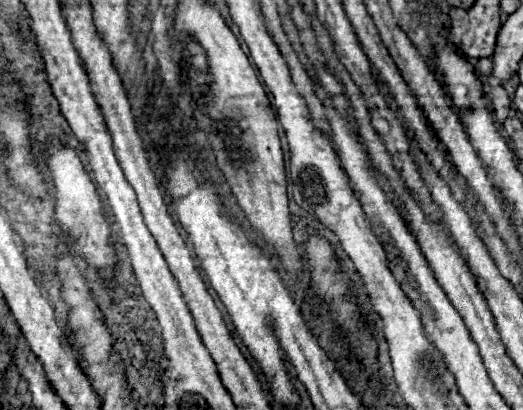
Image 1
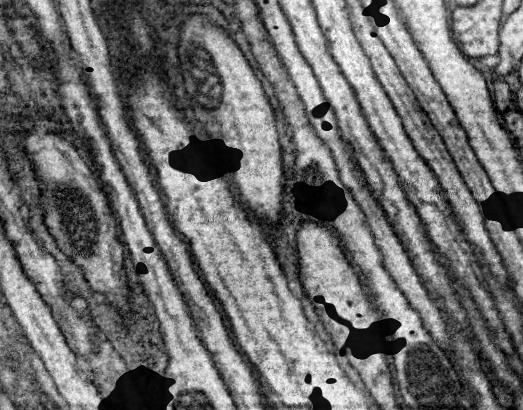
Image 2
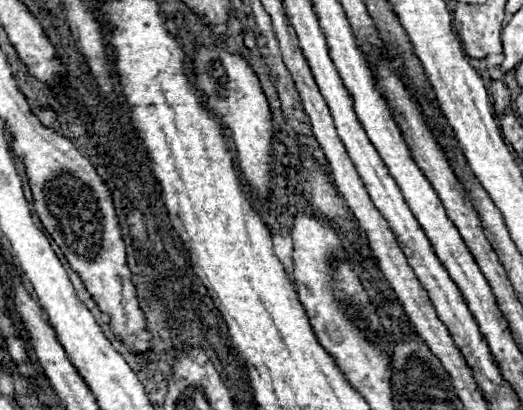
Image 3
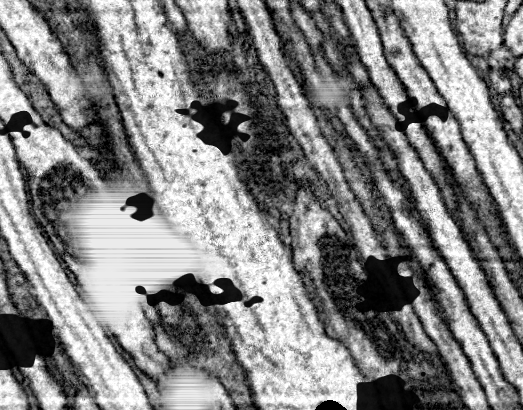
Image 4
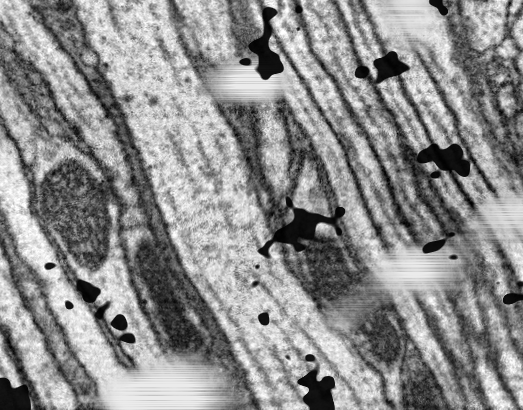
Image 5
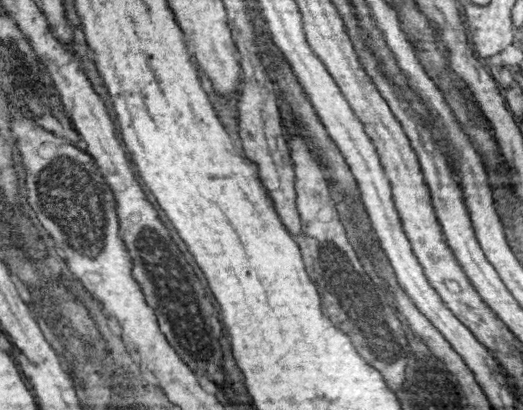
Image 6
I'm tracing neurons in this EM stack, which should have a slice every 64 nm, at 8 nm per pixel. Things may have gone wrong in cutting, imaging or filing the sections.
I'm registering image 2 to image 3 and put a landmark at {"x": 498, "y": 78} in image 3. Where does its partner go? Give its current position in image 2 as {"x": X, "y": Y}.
{"x": 498, "y": 73}

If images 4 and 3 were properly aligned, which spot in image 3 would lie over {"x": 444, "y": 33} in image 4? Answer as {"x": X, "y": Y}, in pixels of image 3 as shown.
{"x": 445, "y": 35}

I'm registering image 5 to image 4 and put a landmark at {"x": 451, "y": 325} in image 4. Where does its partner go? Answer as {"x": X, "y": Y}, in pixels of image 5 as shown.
{"x": 453, "y": 324}

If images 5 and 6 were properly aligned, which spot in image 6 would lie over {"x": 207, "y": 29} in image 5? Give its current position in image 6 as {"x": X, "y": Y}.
{"x": 198, "y": 18}

